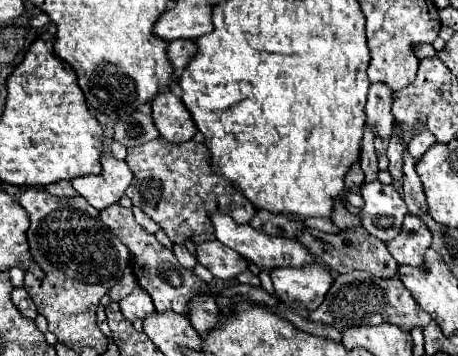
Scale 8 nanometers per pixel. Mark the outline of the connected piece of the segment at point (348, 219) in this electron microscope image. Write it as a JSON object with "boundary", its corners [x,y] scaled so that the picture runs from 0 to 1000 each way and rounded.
{"boundary":[[[731,570],[731,593],[727,593],[723,615],[727,615],[727,626],[731,626],[740,643],[749,643],[749,649],[753,649],[753,643],[788,638],[784,604],[771,604],[771,598],[762,598],[758,587],[749,587],[745,570]]]}

